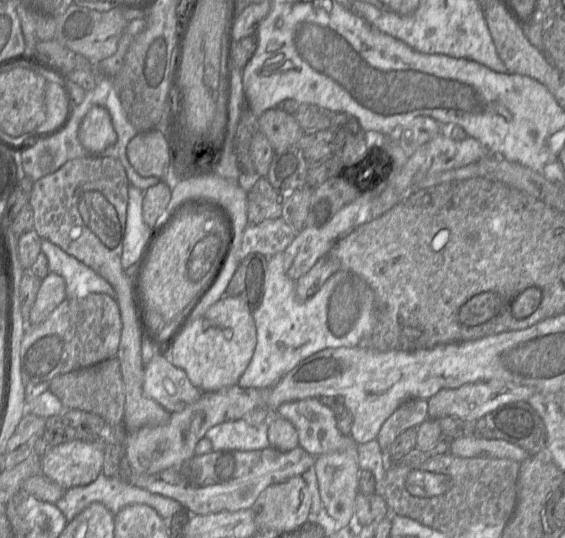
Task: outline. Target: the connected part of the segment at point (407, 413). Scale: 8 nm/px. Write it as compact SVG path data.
M409 399L401 404L381 426L377 441L385 454L393 441L405 430L417 427L428 418L428 401Z

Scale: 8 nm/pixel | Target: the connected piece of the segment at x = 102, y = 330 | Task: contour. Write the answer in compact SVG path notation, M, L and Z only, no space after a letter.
M90 293L83 298L66 298L37 326L29 326L21 344L21 376L24 385L50 382L55 376L89 367L117 355L122 333L120 310L115 298Z

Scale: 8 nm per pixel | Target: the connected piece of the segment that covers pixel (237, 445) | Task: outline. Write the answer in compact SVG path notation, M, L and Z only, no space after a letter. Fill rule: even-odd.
M241 418L219 423L211 427L205 436L211 441L213 451L261 450L270 446L268 440L269 424L270 420L267 420L259 426L252 426L245 418Z

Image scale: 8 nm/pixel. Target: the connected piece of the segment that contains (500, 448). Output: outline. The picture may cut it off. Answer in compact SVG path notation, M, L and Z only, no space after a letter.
M474 436L453 439L449 453L463 458L510 459L522 463L530 454L505 440L492 440Z

